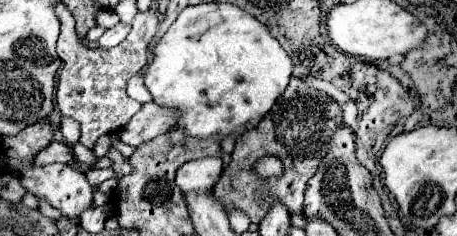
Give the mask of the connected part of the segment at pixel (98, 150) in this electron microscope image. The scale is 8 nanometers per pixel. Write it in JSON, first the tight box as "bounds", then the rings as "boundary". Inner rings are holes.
{"bounds":[93,134,115,158],"boundary":[[[107,134],[107,136],[101,136],[101,138],[95,142],[95,148],[93,148],[95,158],[101,158],[101,156],[105,156],[105,154],[107,154],[107,150],[109,150],[109,146],[111,146],[113,138],[115,138],[113,134]]]}

